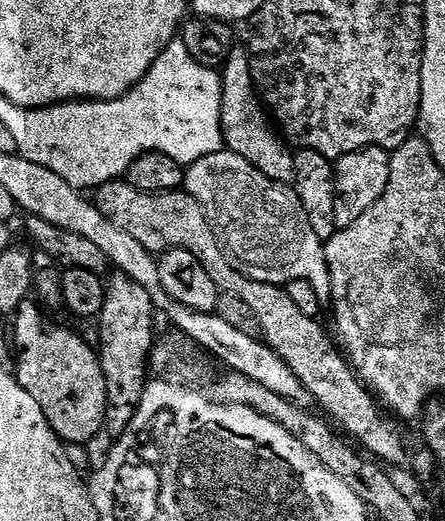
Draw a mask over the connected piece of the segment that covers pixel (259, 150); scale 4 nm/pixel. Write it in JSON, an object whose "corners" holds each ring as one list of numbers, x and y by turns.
{"corners":[[235,46,230,49,228,58,220,69,220,75,222,78,220,122,222,123,222,138,225,147,229,151,240,154,240,158,244,158,244,162,248,162,256,170,260,170,260,174,264,174,269,180,286,182,288,179,287,181,289,181,294,176,294,157,291,149,283,143,279,133,272,127,271,121,254,91,254,83,250,77,250,57,247,56,245,47]]}

